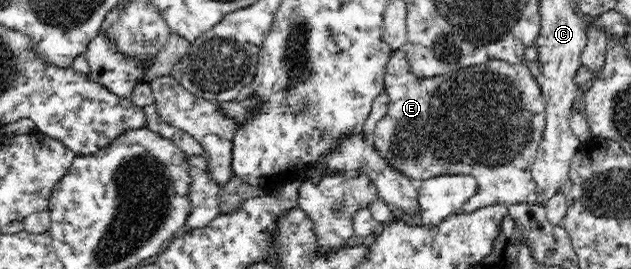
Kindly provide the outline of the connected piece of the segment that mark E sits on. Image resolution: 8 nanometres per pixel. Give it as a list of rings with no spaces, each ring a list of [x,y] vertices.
[[[402,50],[391,54],[386,67],[386,75],[383,77],[385,93],[389,97],[389,106],[387,112],[378,120],[376,124],[373,142],[376,150],[387,163],[391,165],[391,169],[398,170],[400,174],[406,175],[410,179],[427,180],[439,175],[472,175],[477,179],[477,192],[468,198],[463,205],[466,213],[472,213],[477,209],[486,207],[487,205],[505,204],[506,206],[516,204],[536,204],[537,203],[537,187],[534,178],[532,177],[531,167],[536,158],[542,135],[546,127],[546,100],[542,97],[540,83],[538,83],[530,73],[525,63],[508,63],[502,60],[494,59],[488,63],[473,65],[462,70],[451,72],[445,75],[440,75],[437,78],[427,78],[420,80],[414,78],[410,73],[407,58]]]

